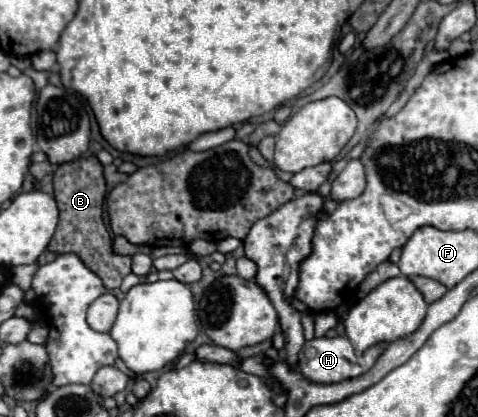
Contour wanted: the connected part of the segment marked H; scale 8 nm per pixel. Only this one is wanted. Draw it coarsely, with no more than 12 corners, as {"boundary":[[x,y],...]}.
{"boundary":[[346,337],[304,343],[298,367],[312,383],[366,373],[384,343],[358,357]]}

